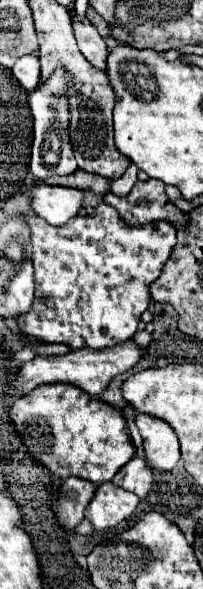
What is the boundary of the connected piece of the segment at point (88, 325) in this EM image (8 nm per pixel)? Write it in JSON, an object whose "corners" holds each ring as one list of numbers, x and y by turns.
{"corners":[[106,202,98,204,94,214,80,214,70,224,60,228,46,224,46,220,36,214,28,216,28,226,32,230,34,248,34,274,36,274,36,296,32,310,26,316,18,316,18,326,24,334,36,338,44,344,66,344,70,348,90,348,102,350,116,346,118,342,130,340,136,334,142,312,150,304,150,284,160,276,164,262,168,260,174,244,176,232,168,220,156,220,142,226,128,226,114,208]]}

